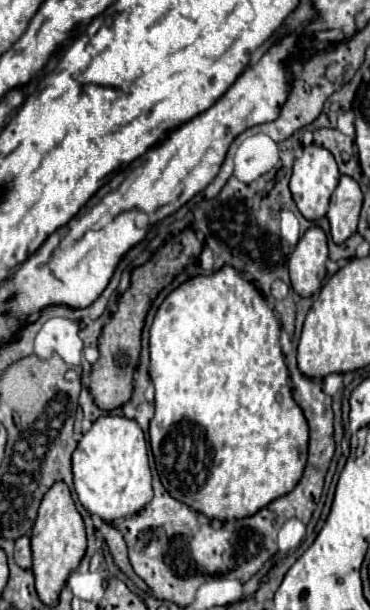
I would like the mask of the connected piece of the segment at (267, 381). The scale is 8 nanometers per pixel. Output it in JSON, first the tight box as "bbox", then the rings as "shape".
{"bbox":[149,265,309,521],"shape":[[[231,265],[221,267],[215,275],[195,277],[183,283],[181,287],[177,287],[173,293],[169,293],[169,297],[158,308],[149,333],[151,333],[149,337],[149,349],[151,349],[149,377],[155,387],[155,417],[151,419],[151,451],[155,457],[157,473],[167,493],[175,497],[177,501],[183,501],[197,513],[203,513],[209,519],[219,519],[219,521],[251,517],[259,509],[267,507],[271,501],[287,495],[299,483],[305,463],[307,463],[309,427],[303,417],[303,411],[299,409],[299,405],[295,405],[291,397],[289,371],[287,371],[287,365],[281,353],[281,343],[279,343],[279,335],[281,335],[279,321],[275,313],[269,309],[265,297],[255,289],[255,285],[245,281]]]}

